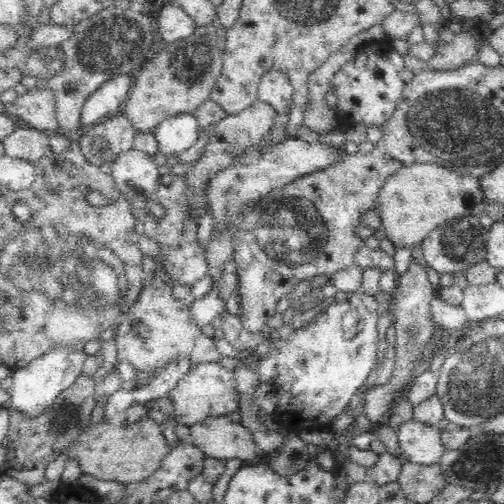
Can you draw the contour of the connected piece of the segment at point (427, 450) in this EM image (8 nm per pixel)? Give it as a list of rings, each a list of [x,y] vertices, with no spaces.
[[[416,417],[404,420],[398,426],[397,441],[401,454],[416,464],[432,464],[440,461],[443,454],[441,432],[438,425],[426,424]]]

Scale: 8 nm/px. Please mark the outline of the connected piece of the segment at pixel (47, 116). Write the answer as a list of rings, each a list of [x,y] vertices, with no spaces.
[[[50,86],[28,89],[23,96],[4,108],[4,113],[16,119],[23,119],[33,129],[62,131],[58,115],[57,91]]]

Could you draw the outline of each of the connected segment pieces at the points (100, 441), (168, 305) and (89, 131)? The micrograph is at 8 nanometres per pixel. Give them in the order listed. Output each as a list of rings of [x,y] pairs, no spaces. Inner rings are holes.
[[[140,417],[131,423],[120,424],[99,422],[100,426],[84,430],[74,442],[67,454],[79,460],[83,474],[102,480],[115,480],[118,483],[137,483],[150,476],[161,463],[162,457],[172,448],[160,430],[159,425],[146,417]]]
[[[172,285],[162,286],[160,292],[154,288],[141,290],[138,300],[127,309],[123,319],[118,322],[113,336],[115,355],[120,362],[128,362],[137,372],[138,382],[150,370],[160,368],[169,358],[178,353],[188,353],[193,363],[218,361],[222,358],[214,339],[205,336],[188,319],[187,306],[172,296]]]
[[[119,114],[114,117],[108,117],[87,128],[82,128],[81,136],[78,141],[79,151],[86,161],[95,164],[96,166],[100,166],[104,162],[111,163],[118,153],[131,149],[135,137],[136,133],[134,133],[134,130],[130,129],[130,125],[127,124],[124,116]]]

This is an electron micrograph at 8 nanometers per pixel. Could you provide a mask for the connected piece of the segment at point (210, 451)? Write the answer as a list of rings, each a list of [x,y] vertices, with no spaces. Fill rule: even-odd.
[[[228,415],[207,416],[191,424],[190,442],[200,447],[209,457],[252,460],[258,453],[253,434]]]

